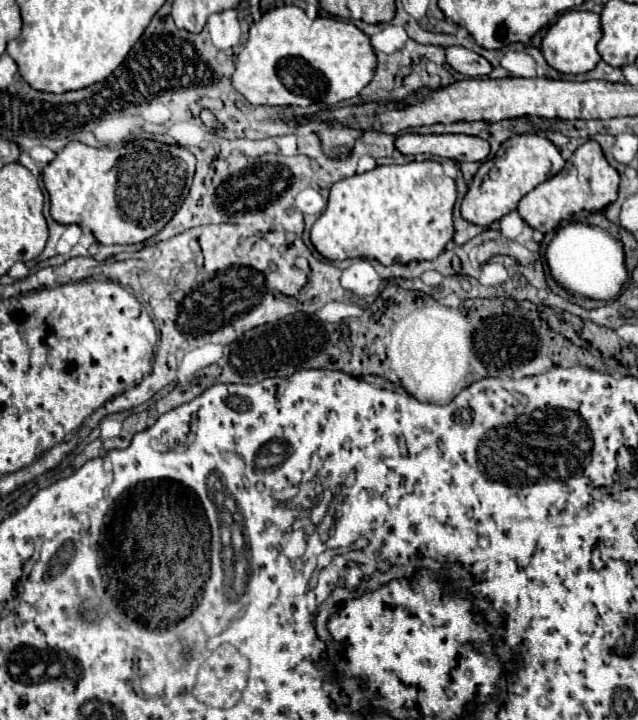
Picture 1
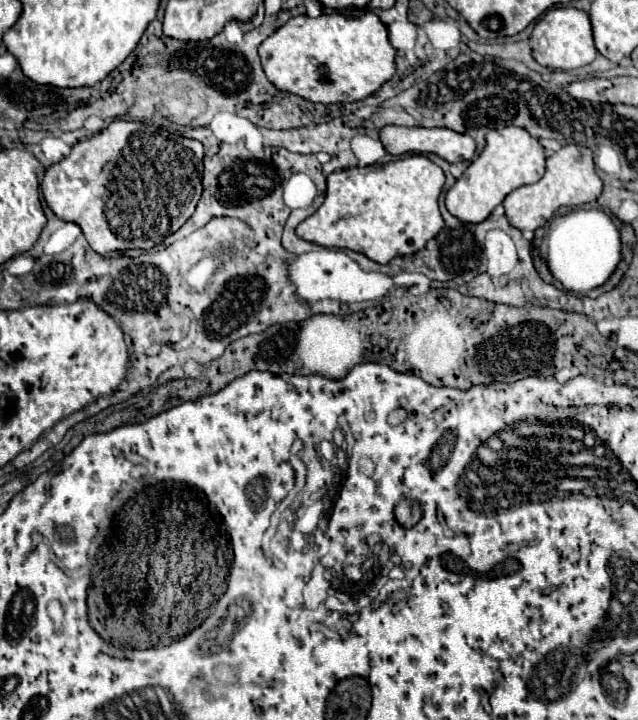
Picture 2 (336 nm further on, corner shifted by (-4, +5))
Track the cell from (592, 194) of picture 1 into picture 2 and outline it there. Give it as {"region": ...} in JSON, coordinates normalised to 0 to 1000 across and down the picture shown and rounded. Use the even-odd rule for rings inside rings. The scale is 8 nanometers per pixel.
{"region":[[[890,200],[856,222],[856,242],[840,256],[815,258],[793,272],[793,303],[812,319],[840,319],[853,314],[878,286],[909,286],[918,281],[934,281],[944,269],[944,261],[947,256],[934,239],[928,208],[918,203]]]}

